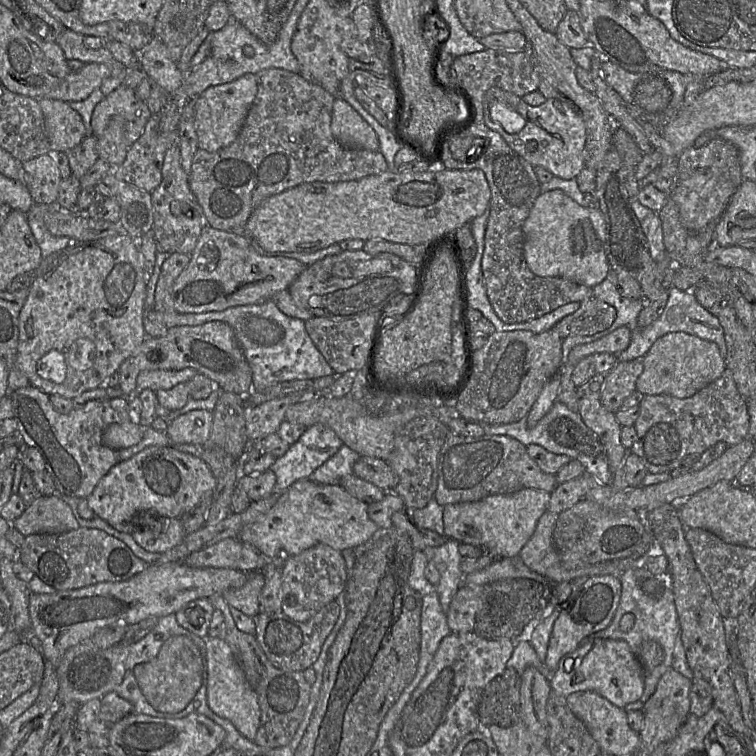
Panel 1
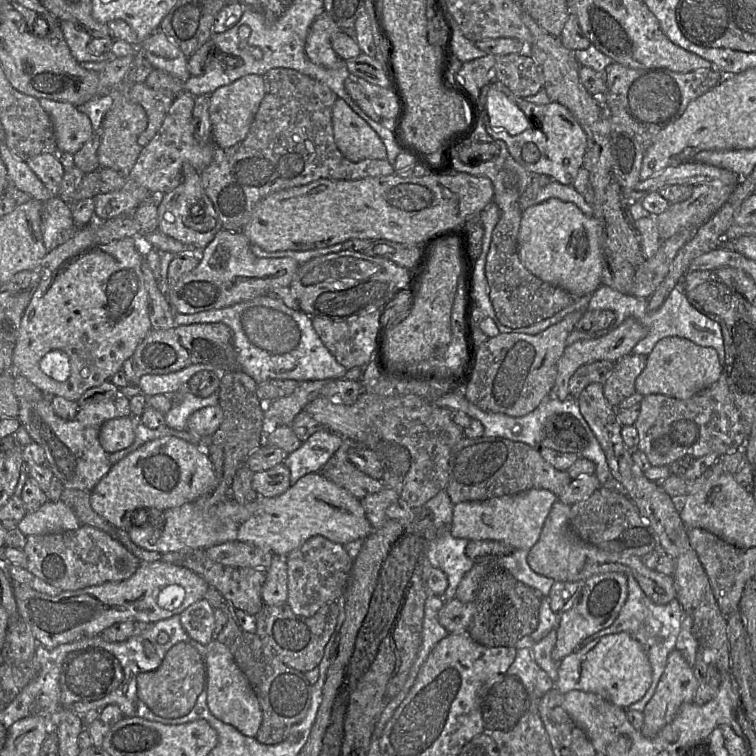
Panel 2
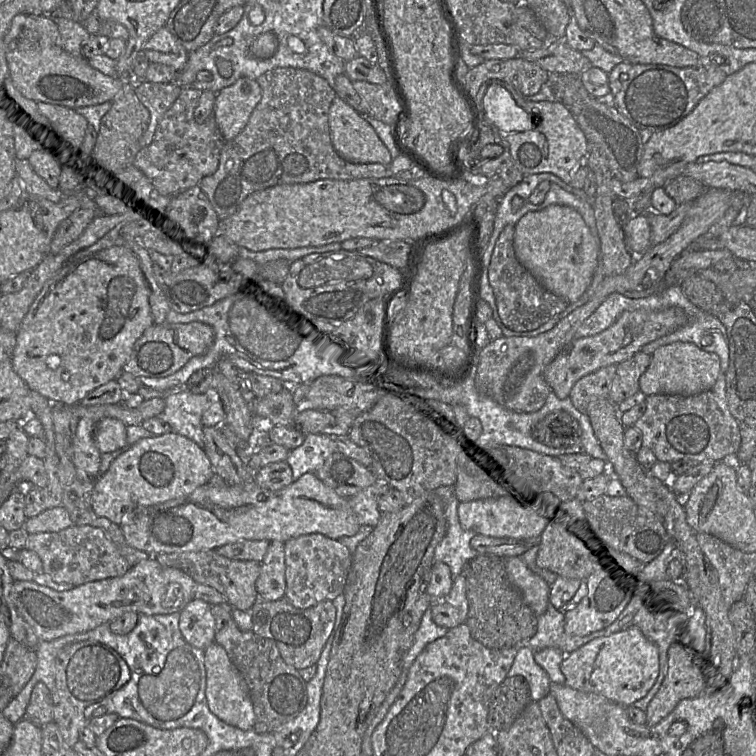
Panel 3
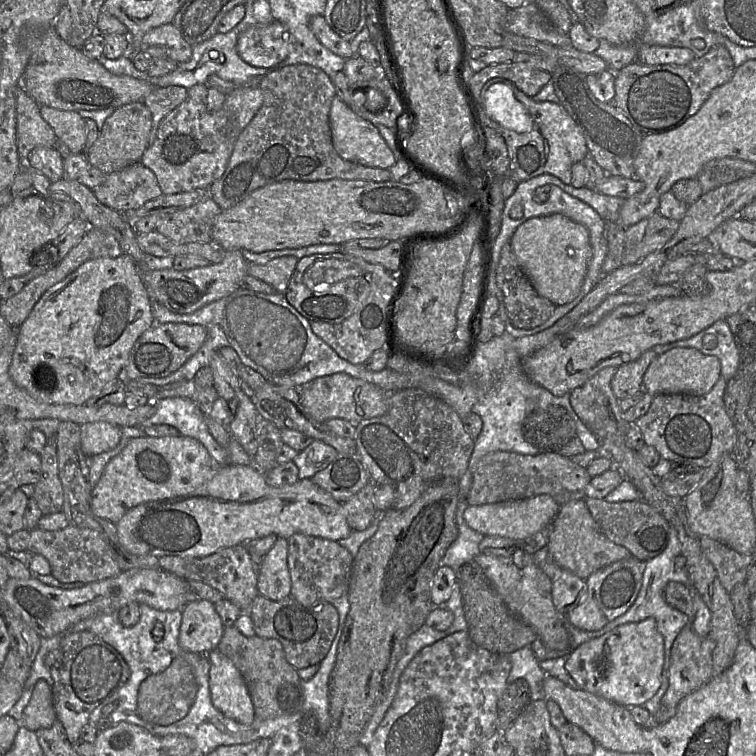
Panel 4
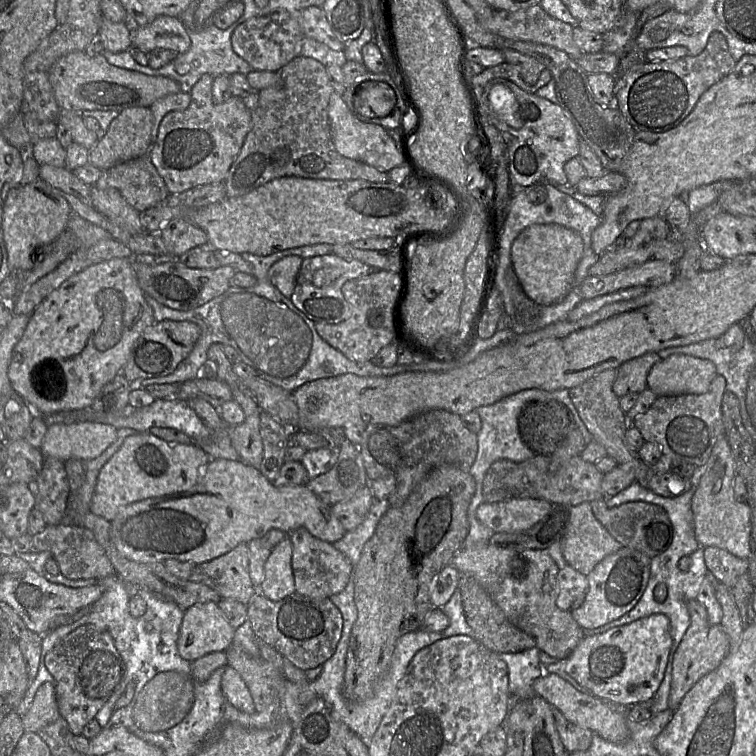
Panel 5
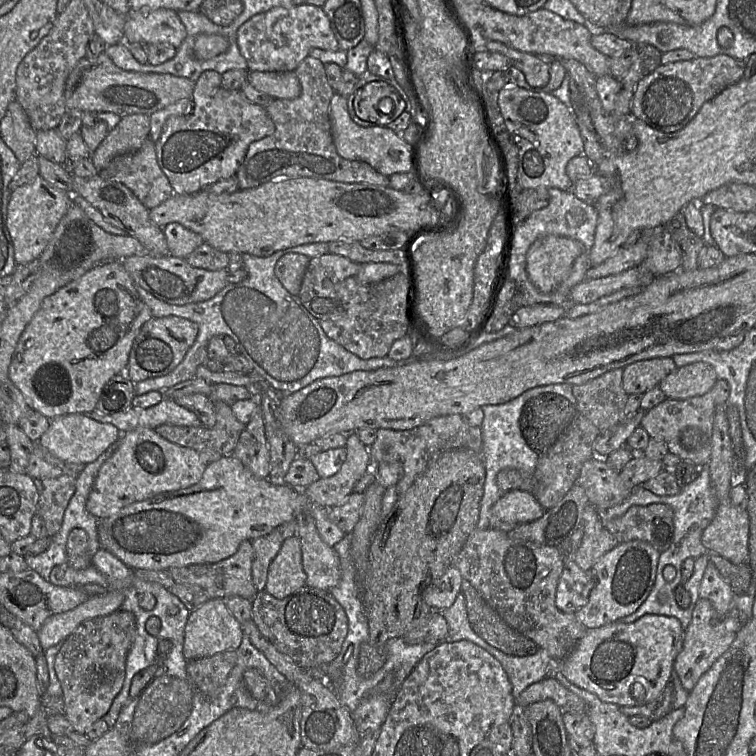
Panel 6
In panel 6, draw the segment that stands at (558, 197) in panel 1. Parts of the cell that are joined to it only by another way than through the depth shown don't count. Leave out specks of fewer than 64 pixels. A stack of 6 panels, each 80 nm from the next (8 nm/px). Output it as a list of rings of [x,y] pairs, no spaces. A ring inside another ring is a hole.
[[[556,235],[538,238],[526,255],[530,281],[540,292],[552,292],[566,279],[583,251],[583,244],[573,238]]]

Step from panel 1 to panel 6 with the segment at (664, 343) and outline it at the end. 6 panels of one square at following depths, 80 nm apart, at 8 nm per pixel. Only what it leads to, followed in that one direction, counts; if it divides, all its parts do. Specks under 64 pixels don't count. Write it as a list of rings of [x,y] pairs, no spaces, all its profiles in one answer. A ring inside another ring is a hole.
[[[695,362],[677,367],[661,380],[658,387],[666,398],[684,400],[704,395],[714,386],[717,379],[717,374],[711,365]]]

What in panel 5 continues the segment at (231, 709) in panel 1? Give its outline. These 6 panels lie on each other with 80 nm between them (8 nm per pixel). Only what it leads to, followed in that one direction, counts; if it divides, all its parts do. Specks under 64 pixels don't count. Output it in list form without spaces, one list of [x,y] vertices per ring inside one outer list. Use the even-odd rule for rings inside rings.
[[[231,666],[222,669],[221,690],[227,700],[238,710],[252,714],[256,712],[253,698],[241,675]]]

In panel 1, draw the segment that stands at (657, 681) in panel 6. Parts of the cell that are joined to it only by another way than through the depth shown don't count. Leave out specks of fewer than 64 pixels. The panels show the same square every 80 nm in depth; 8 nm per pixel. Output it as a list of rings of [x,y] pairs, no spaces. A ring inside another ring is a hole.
[[[595,640],[566,655],[550,675],[551,692],[567,698],[576,692],[593,692],[624,709],[638,701],[644,691],[645,671],[629,645],[622,640]]]

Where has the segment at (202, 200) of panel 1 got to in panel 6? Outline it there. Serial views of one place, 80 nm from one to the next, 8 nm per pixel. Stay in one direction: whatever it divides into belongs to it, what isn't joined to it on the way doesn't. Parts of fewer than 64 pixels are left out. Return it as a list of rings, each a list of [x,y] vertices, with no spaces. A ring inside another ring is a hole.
[[[307,56],[294,70],[301,93],[294,99],[273,99],[265,107],[275,125],[272,135],[252,142],[235,177],[240,190],[256,188],[280,178],[309,177],[342,183],[368,183],[389,186],[389,177],[362,161],[347,160],[338,155],[329,120],[330,101],[335,91],[329,85],[325,65]]]

